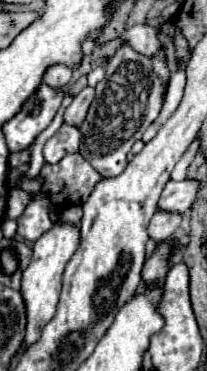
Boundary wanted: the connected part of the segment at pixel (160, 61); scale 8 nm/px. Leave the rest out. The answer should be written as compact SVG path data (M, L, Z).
M162 49L158 55L154 55L152 61L154 61L154 71L156 71L164 81L168 81L170 71L168 71L168 67L166 67L166 55L164 55L164 49Z

